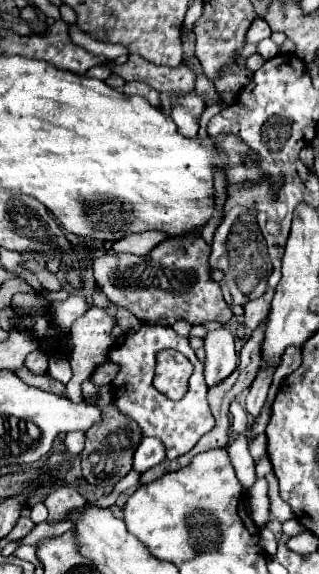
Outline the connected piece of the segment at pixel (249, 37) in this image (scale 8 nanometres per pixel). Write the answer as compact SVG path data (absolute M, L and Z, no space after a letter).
M258 17L258 19L254 19L252 25L250 25L250 29L248 29L248 33L246 33L246 41L248 41L248 43L258 43L258 41L270 37L270 35L272 35L270 27Z

